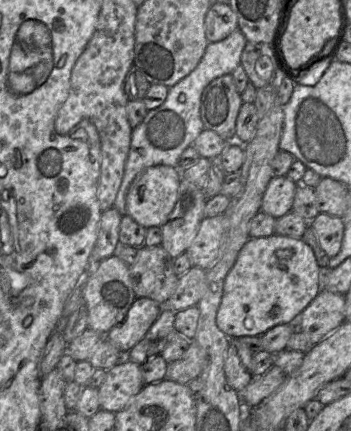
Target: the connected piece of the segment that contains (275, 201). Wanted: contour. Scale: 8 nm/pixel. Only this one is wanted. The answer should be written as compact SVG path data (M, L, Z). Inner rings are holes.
M287 176L273 177L264 193L261 211L280 218L292 210L298 183Z

